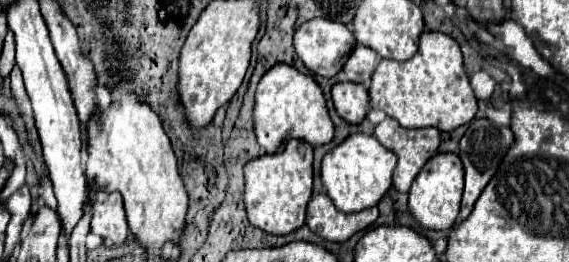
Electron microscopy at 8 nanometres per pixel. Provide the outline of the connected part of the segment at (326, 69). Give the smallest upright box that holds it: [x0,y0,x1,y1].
[294,19,356,77]

